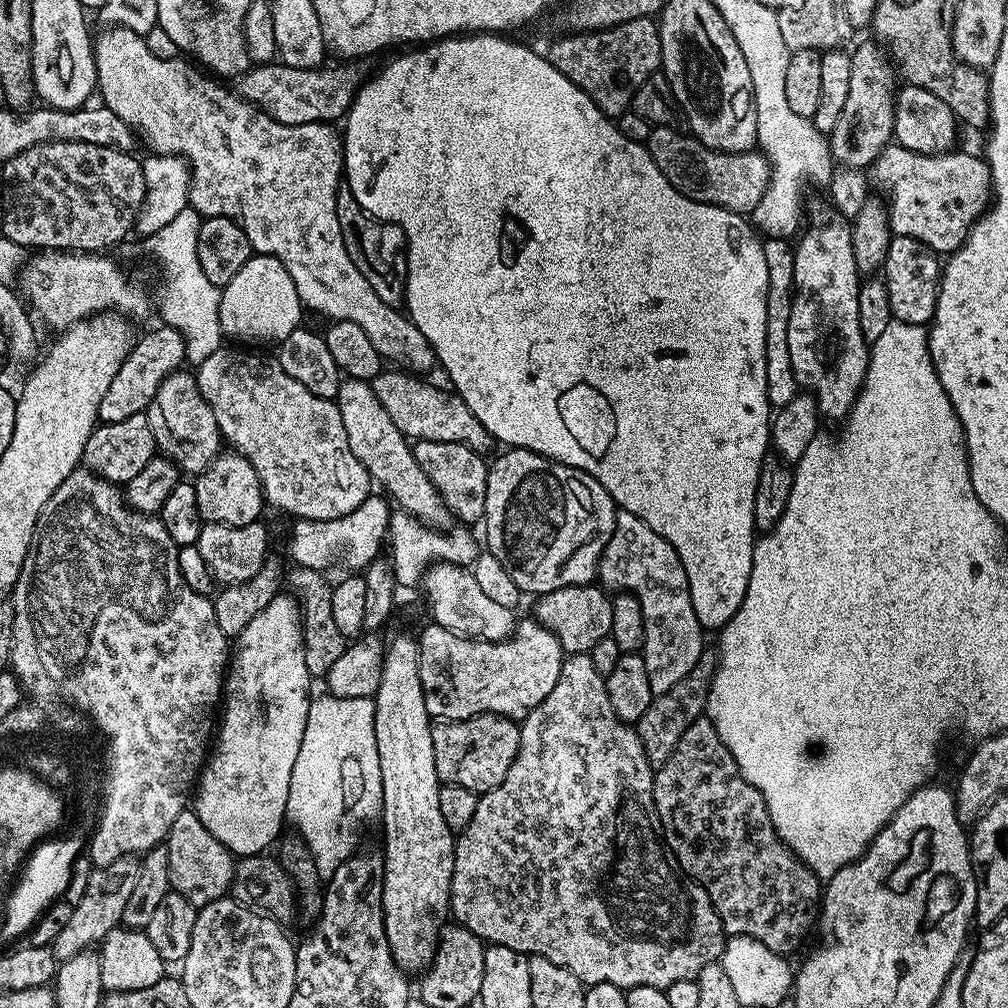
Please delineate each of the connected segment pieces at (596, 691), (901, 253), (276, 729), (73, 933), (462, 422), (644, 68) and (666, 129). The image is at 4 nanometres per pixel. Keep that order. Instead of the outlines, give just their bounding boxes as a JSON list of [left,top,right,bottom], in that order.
[[450,654,726,990],[882,235,942,325],[194,594,314,858],[54,855,140,961],[370,370,494,454],[546,18,660,118],[646,126,772,214]]

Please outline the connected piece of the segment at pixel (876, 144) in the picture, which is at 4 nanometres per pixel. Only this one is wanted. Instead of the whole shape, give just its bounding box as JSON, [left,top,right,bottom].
[830,43,898,170]

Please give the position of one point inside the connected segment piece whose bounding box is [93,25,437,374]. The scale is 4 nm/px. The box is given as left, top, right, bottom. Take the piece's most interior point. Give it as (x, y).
(278, 183)

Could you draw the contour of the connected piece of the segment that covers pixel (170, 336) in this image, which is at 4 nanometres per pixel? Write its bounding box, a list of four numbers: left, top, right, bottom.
[100,326,185,424]

